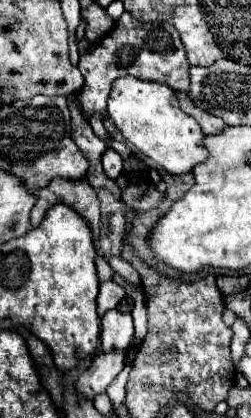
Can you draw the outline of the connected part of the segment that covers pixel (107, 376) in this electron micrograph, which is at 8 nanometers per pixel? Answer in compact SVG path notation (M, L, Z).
M113 349L109 353L95 355L91 367L75 383L77 393L81 397L93 399L95 395L107 389L107 385L121 373L123 367L125 367L125 351L121 349Z

